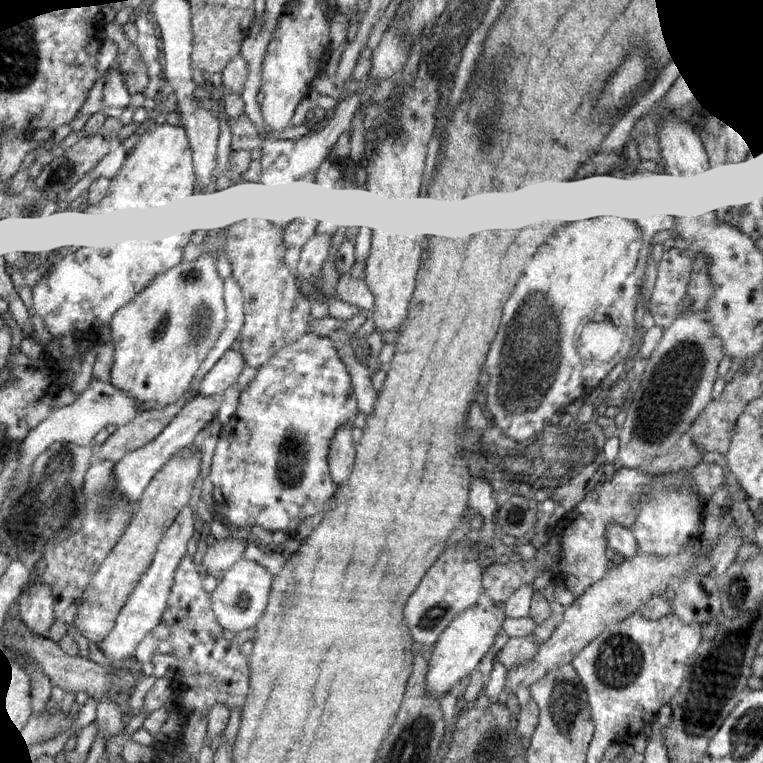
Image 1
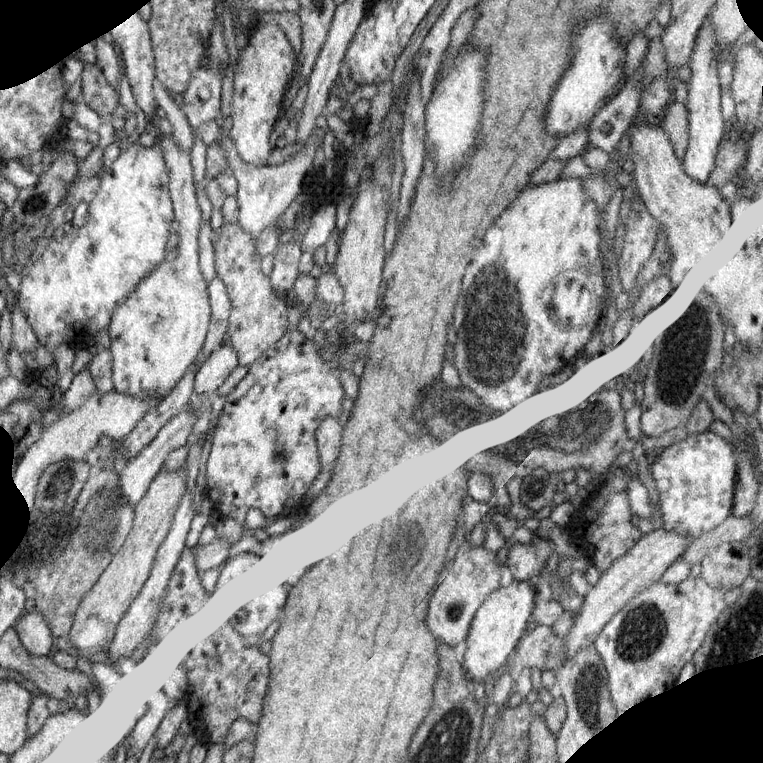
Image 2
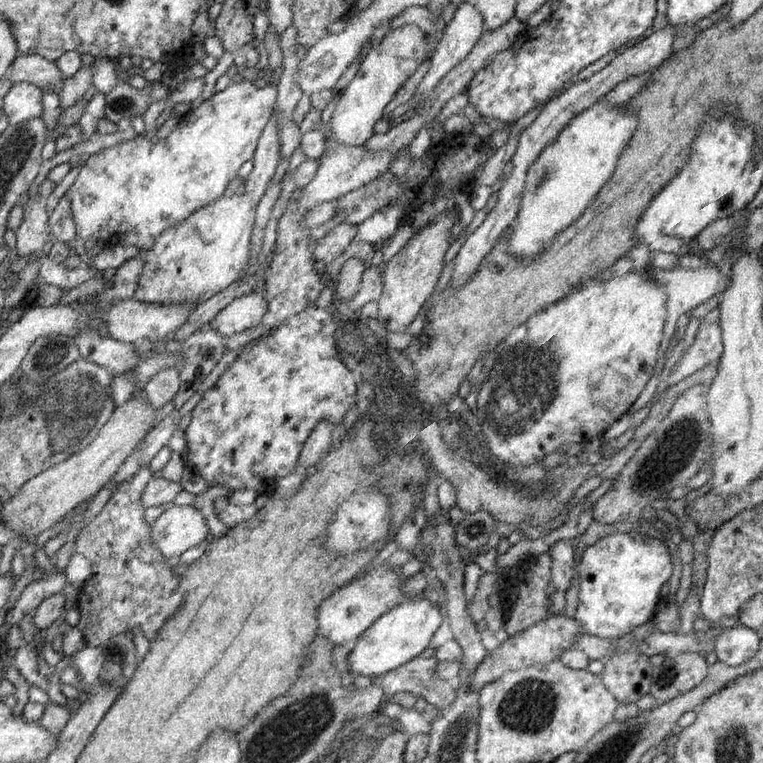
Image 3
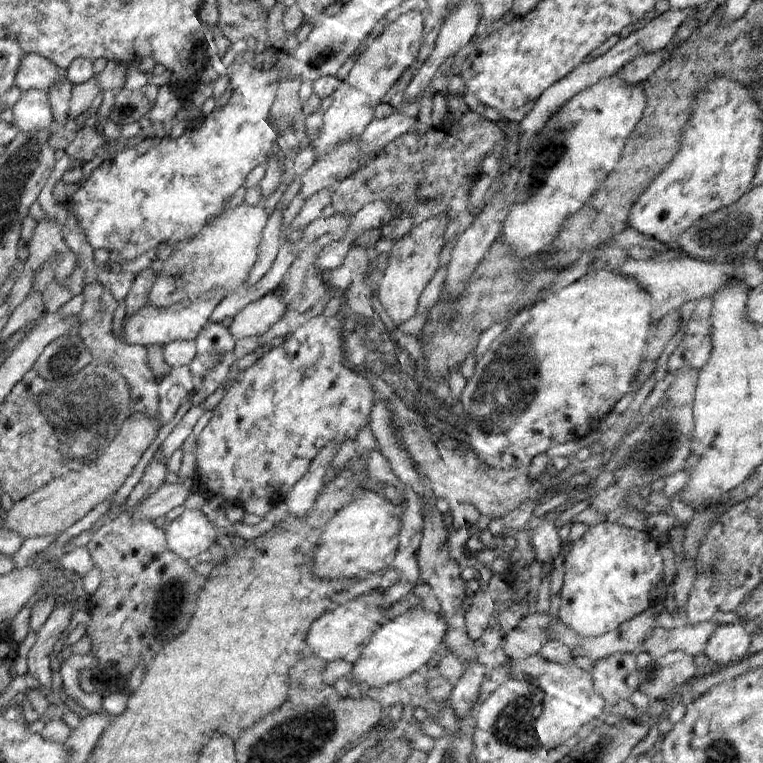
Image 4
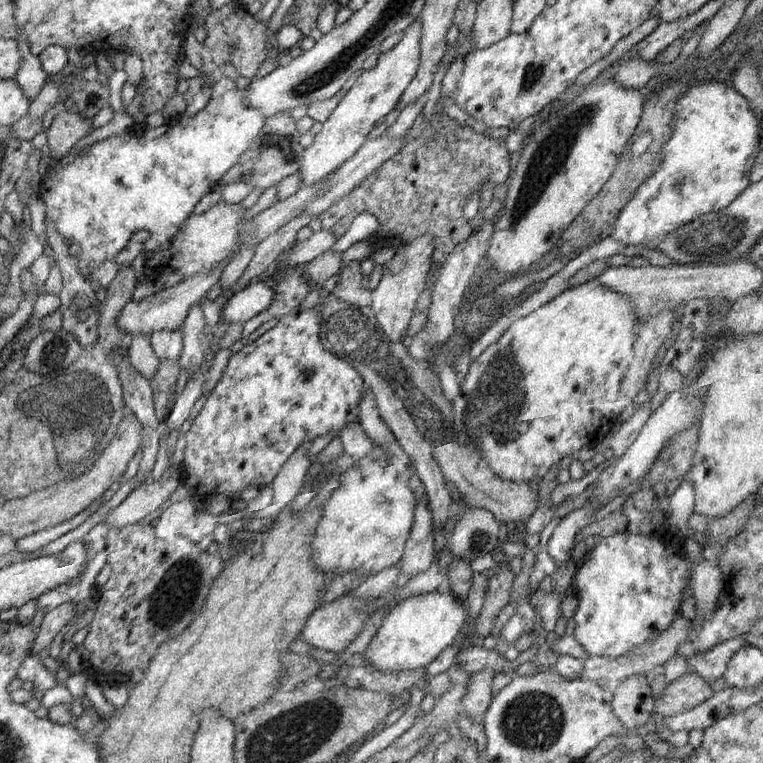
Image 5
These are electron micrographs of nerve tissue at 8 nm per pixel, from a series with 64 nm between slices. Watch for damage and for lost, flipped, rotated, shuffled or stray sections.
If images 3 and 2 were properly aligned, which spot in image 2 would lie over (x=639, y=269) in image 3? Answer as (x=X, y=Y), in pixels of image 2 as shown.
(x=546, y=186)

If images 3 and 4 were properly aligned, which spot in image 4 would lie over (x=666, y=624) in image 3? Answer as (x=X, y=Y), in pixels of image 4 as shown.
(x=653, y=619)

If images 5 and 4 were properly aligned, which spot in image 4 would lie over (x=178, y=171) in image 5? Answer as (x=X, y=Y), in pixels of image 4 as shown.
(x=199, y=178)

